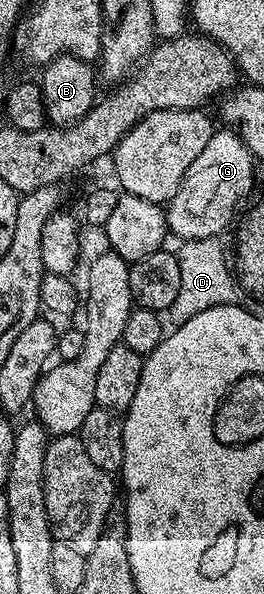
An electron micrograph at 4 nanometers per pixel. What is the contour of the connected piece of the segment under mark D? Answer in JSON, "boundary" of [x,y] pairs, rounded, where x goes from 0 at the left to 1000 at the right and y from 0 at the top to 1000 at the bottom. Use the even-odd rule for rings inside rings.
{"boundary":[[[777,401],[773,404],[705,404],[678,412],[689,416],[670,416],[667,426],[682,444],[682,493],[636,524],[648,544],[686,545],[727,539],[727,532],[742,532],[742,525],[773,525],[788,519],[818,519],[822,515],[883,515],[905,507],[909,476],[875,443],[871,448],[856,443],[856,421],[833,409],[826,401]]]}

